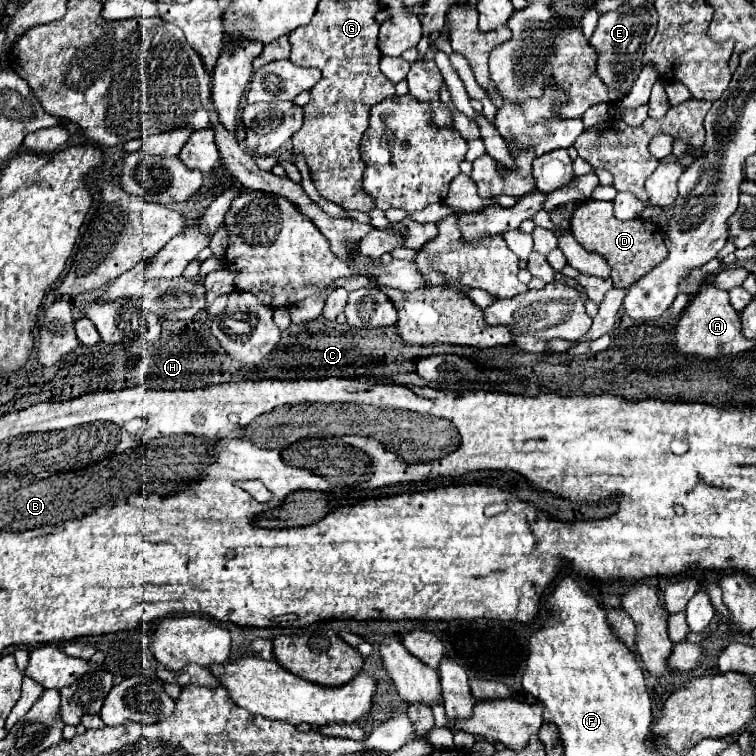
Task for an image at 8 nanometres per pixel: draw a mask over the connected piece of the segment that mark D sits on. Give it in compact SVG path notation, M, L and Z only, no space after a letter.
M586 200L580 202L570 220L570 232L574 240L588 252L602 254L612 268L612 282L616 288L628 288L632 282L648 274L664 256L668 256L664 244L664 232L658 224L648 220L616 220L612 214L612 202Z

